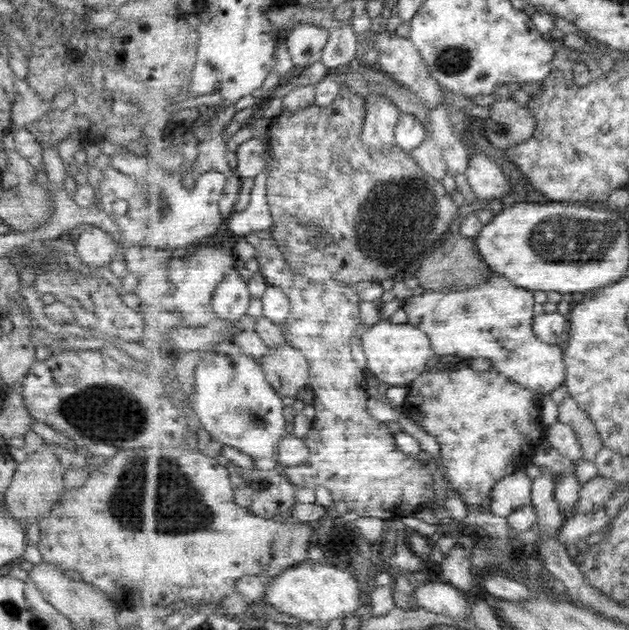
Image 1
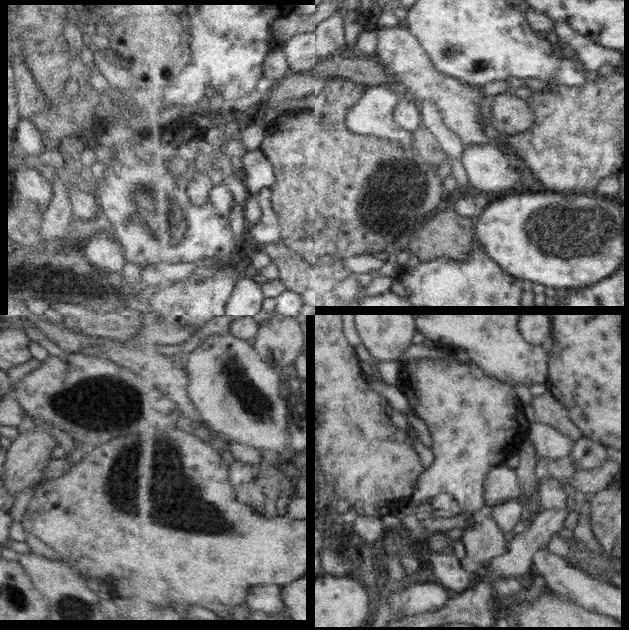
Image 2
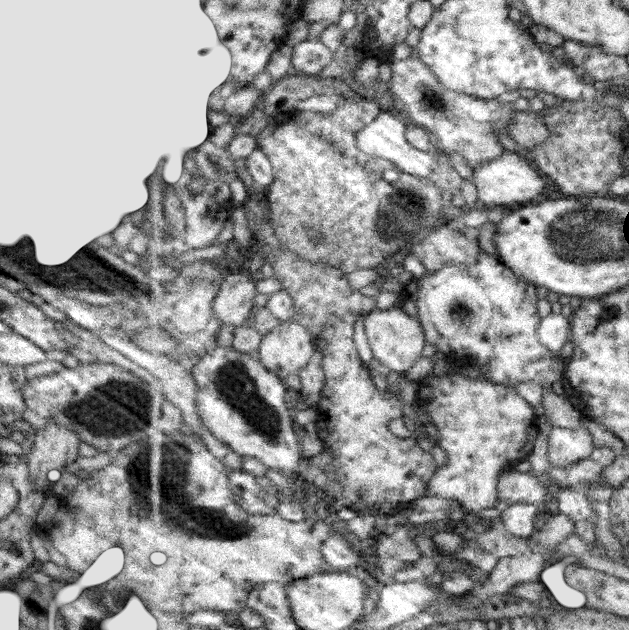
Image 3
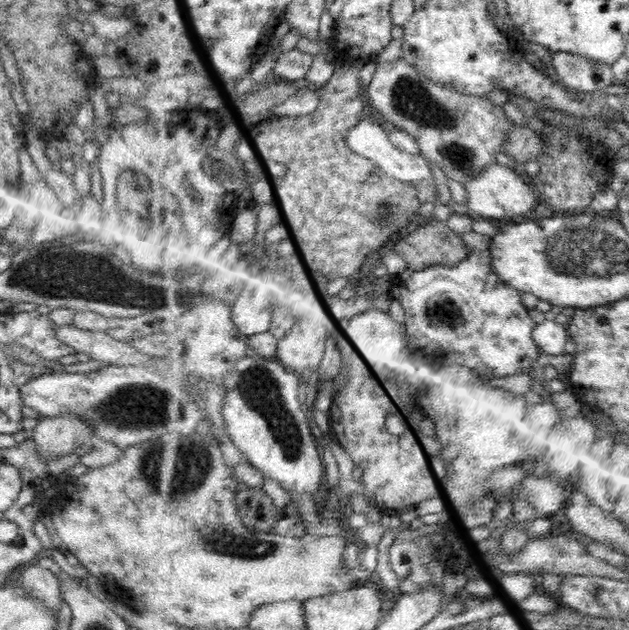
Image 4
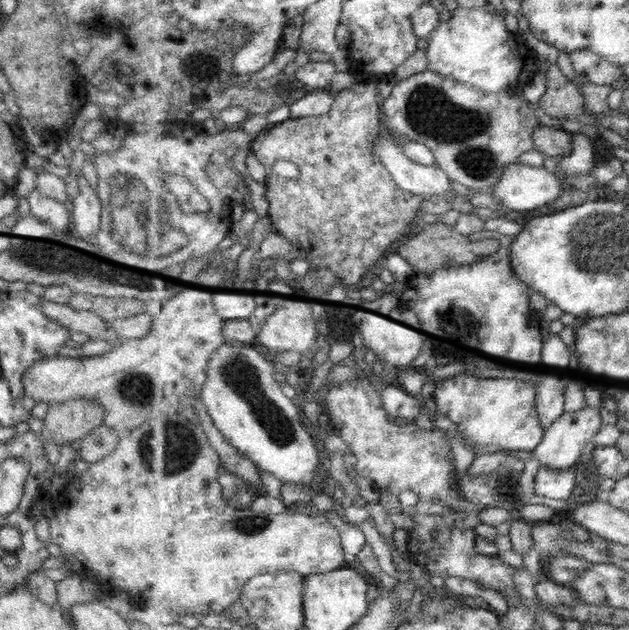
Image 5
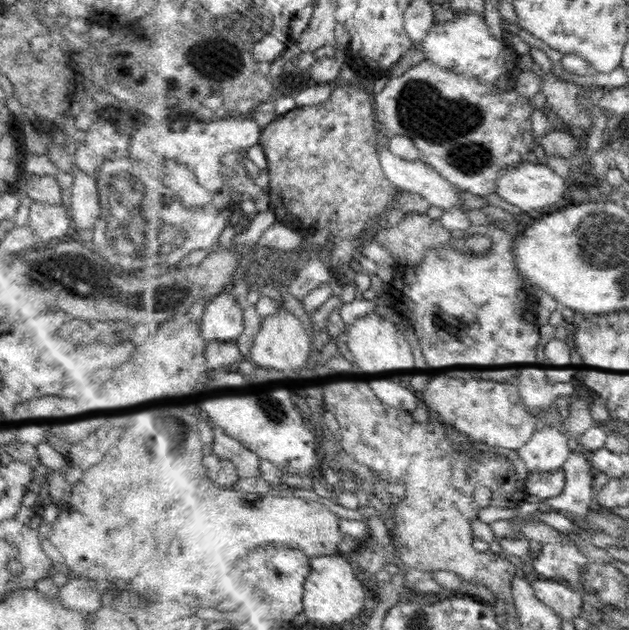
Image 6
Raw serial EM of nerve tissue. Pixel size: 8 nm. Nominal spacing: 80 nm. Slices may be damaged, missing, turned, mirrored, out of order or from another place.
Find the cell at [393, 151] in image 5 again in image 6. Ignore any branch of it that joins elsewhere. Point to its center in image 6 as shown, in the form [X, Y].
[419, 178]

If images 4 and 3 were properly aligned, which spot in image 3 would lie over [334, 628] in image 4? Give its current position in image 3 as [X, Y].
[322, 612]

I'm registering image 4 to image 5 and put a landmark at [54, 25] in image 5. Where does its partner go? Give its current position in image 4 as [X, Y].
[59, 6]

